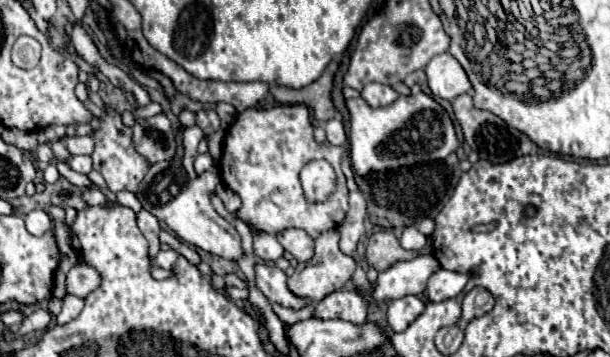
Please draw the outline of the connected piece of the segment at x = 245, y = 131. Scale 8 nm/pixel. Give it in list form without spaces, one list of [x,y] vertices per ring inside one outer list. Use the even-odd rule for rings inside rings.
[[[275,105],[261,111],[245,109],[235,117],[225,137],[227,147],[217,165],[223,185],[241,197],[241,207],[233,213],[237,219],[243,219],[249,227],[269,235],[277,235],[285,229],[303,229],[311,239],[317,239],[323,231],[341,225],[347,213],[347,187],[339,169],[343,149],[329,143],[315,143],[307,107]],[[313,159],[325,159],[333,165],[337,173],[337,201],[305,201],[299,171]]]

